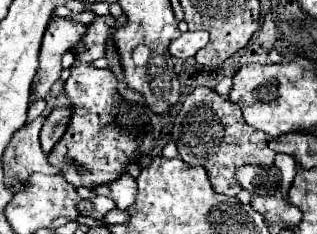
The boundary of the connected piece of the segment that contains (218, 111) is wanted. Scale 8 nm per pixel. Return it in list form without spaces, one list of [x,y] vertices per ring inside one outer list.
[[[198,86],[186,96],[180,112],[174,118],[172,136],[178,146],[178,156],[190,164],[196,164],[196,162],[204,164],[208,170],[212,188],[224,196],[236,196],[242,190],[242,186],[236,180],[236,170],[240,166],[246,166],[246,164],[272,166],[276,156],[268,148],[270,136],[250,128],[244,122],[240,104],[220,96],[216,90],[206,86]]]

